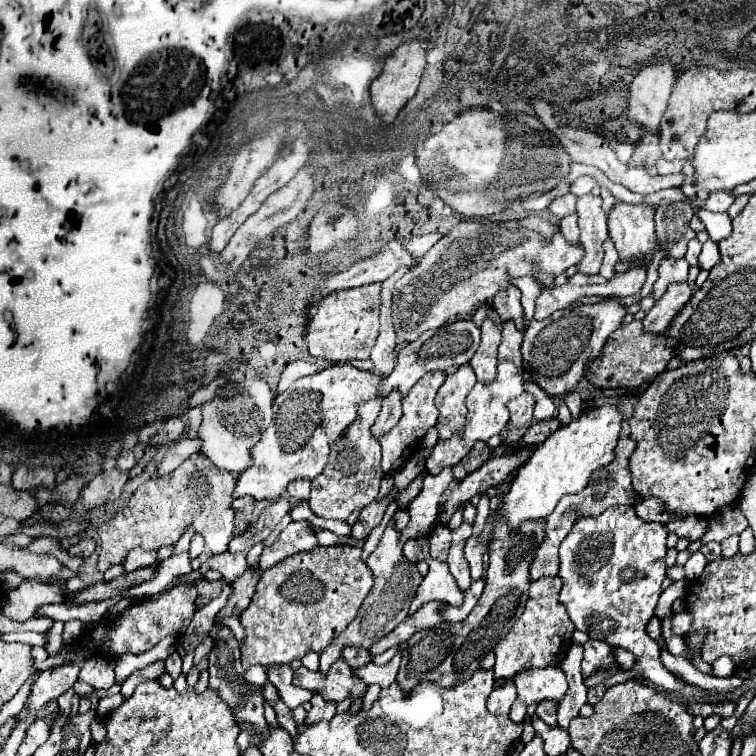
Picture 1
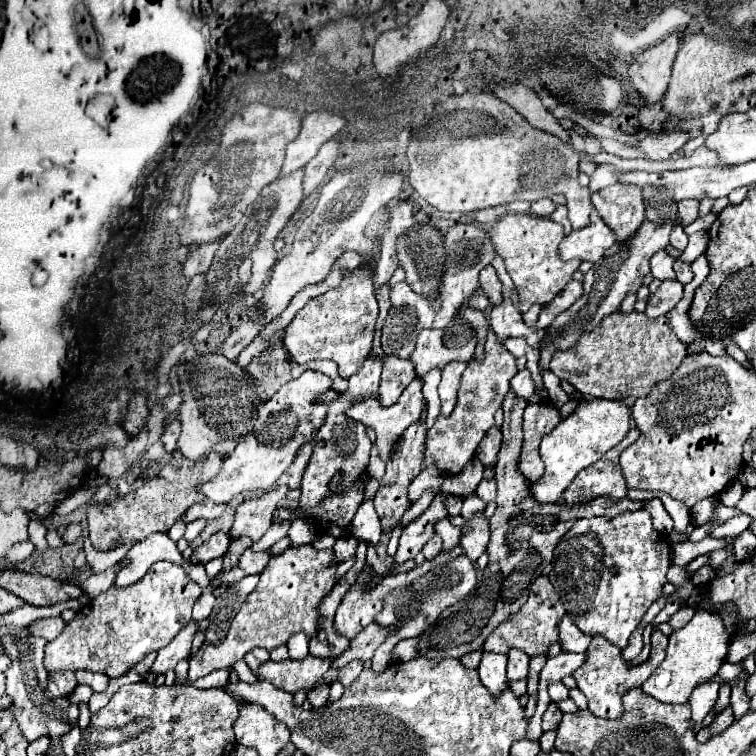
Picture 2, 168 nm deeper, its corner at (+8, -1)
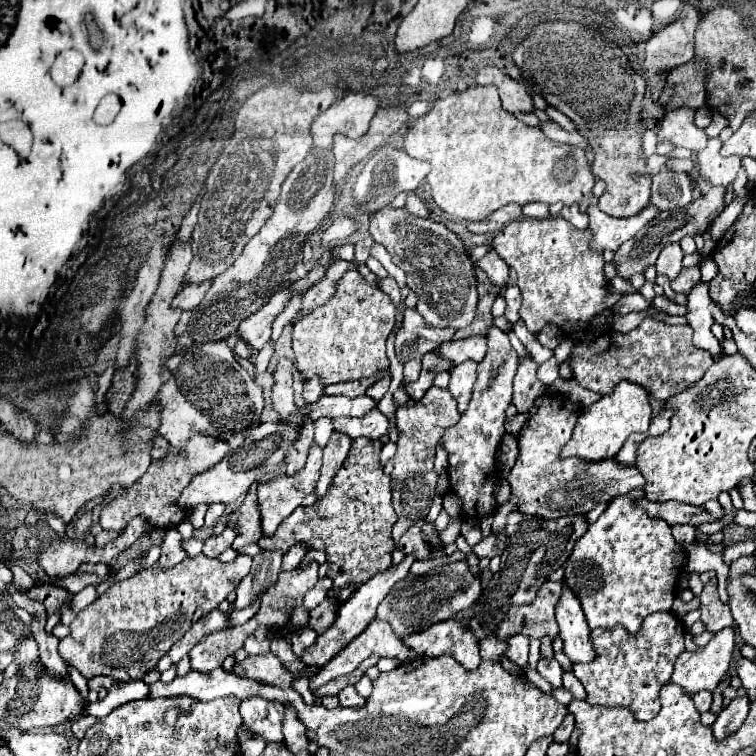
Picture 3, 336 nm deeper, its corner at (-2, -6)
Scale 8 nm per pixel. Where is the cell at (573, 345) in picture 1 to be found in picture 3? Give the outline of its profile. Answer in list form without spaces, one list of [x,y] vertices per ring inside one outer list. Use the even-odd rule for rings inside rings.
[[[711,187],[707,193],[699,195],[697,199],[691,201],[691,205],[687,207],[681,207],[681,209],[671,209],[671,211],[661,211],[659,215],[653,217],[653,221],[649,221],[639,233],[637,237],[633,237],[631,241],[623,243],[617,251],[615,251],[615,257],[613,257],[613,263],[615,263],[615,271],[617,271],[617,277],[625,279],[625,281],[631,281],[631,277],[635,273],[645,273],[645,269],[649,265],[653,265],[657,261],[657,255],[659,255],[659,249],[663,249],[663,245],[669,245],[669,243],[679,243],[685,235],[691,235],[695,237],[697,233],[701,235],[709,223],[725,209],[725,191],[721,187]]]

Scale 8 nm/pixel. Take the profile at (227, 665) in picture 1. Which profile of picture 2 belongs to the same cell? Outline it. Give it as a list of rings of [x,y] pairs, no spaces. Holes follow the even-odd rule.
[[[247,576],[243,580],[239,580],[237,584],[229,586],[217,600],[213,606],[213,612],[209,616],[209,628],[207,628],[207,638],[205,644],[219,644],[219,640],[225,638],[225,632],[229,630],[231,620],[235,618],[235,614],[239,612],[243,600],[255,590],[259,582],[259,576]]]

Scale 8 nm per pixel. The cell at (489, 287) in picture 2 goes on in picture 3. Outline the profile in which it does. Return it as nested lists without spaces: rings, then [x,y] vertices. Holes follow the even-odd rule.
[[[493,249],[477,261],[477,267],[487,273],[495,287],[505,287],[509,283],[509,265]]]

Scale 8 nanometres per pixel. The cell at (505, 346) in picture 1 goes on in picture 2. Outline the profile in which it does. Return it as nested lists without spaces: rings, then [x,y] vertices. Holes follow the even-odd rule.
[[[503,296],[503,300],[497,306],[493,306],[493,310],[489,314],[489,322],[491,322],[491,328],[495,330],[497,338],[505,340],[509,336],[523,336],[532,342],[534,347],[538,347],[550,334],[550,326],[538,330],[525,326],[521,314],[517,312],[511,298],[507,298],[507,296]]]

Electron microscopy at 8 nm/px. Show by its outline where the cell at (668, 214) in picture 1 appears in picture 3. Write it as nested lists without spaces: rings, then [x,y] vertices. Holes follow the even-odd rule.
[[[663,169],[653,177],[651,185],[651,203],[659,211],[679,209],[693,201],[691,177],[687,173],[675,173]]]

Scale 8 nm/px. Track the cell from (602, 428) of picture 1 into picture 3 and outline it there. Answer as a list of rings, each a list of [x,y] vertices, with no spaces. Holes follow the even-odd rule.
[[[621,381],[615,391],[607,397],[601,397],[597,403],[593,403],[591,407],[583,409],[577,425],[573,429],[571,439],[565,443],[565,447],[561,449],[561,459],[569,459],[569,457],[579,457],[583,461],[605,461],[615,457],[615,453],[619,453],[619,449],[623,447],[623,443],[627,441],[629,435],[633,433],[643,433],[649,429],[651,423],[651,405],[649,405],[649,393],[629,381]]]

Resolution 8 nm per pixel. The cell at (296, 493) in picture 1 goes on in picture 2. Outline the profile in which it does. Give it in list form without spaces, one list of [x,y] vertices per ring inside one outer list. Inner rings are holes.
[[[307,440],[307,442],[299,448],[293,464],[281,474],[281,478],[277,480],[277,484],[285,484],[285,486],[289,486],[289,488],[299,488],[299,486],[301,486],[301,478],[303,478],[303,470],[305,470],[305,466],[307,466],[307,460],[309,460],[311,452],[313,452],[313,440]]]

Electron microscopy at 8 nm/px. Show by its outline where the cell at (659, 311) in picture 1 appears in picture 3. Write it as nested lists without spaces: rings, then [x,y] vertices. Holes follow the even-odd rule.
[[[691,267],[691,269],[683,269],[681,275],[671,281],[671,289],[675,293],[681,293],[681,295],[689,295],[691,289],[701,281],[701,273],[699,273],[699,267]]]

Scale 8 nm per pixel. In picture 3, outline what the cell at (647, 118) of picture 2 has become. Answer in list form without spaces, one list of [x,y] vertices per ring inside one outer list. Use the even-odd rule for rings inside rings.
[[[695,59],[673,69],[667,75],[667,85],[659,103],[665,109],[701,109],[705,105],[705,81],[701,75],[703,71],[699,71]]]

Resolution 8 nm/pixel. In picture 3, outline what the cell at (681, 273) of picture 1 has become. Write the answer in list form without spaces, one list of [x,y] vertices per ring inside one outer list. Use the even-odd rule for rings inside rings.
[[[677,243],[667,245],[667,247],[663,247],[661,253],[659,253],[659,259],[657,259],[657,263],[655,263],[655,269],[657,269],[659,275],[665,275],[665,277],[669,277],[669,279],[675,279],[675,277],[681,273],[681,269],[683,269],[681,259],[683,259],[681,247],[679,247]]]

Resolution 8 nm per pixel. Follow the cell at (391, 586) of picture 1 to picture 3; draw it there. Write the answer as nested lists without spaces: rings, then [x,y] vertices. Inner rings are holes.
[[[431,387],[419,405],[413,407],[399,407],[397,409],[397,425],[401,429],[397,441],[397,453],[393,457],[393,471],[391,471],[391,491],[393,491],[393,507],[397,513],[397,525],[393,527],[393,541],[397,543],[405,529],[409,529],[415,521],[427,515],[431,507],[431,499],[435,495],[437,475],[433,471],[435,461],[435,447],[441,439],[443,431],[459,421],[457,401],[449,391]]]

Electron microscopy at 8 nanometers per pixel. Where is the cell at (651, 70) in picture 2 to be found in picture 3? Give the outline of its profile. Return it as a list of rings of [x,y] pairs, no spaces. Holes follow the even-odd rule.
[[[685,5],[677,21],[657,31],[647,41],[645,71],[671,73],[679,65],[693,59],[693,33],[699,23],[699,11],[693,5]]]

